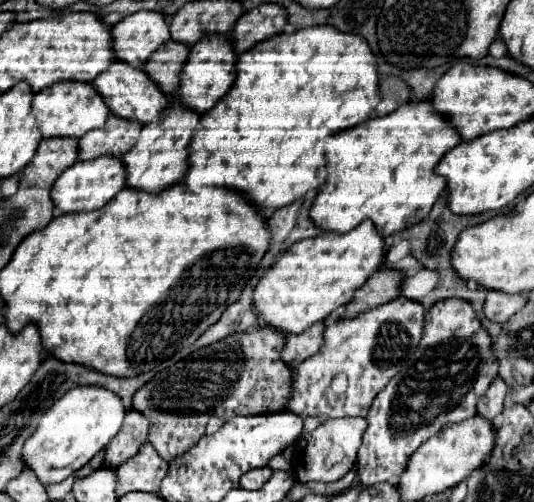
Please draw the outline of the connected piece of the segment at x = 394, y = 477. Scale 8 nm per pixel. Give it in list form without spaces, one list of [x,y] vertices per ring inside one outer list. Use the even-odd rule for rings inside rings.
[[[464,300],[436,302],[426,314],[424,332],[416,360],[400,370],[372,402],[366,420],[368,428],[358,448],[358,476],[364,486],[378,482],[396,484],[408,458],[448,422],[462,422],[476,416],[476,402],[498,374],[498,360],[492,352],[492,338],[478,322],[474,308]]]

